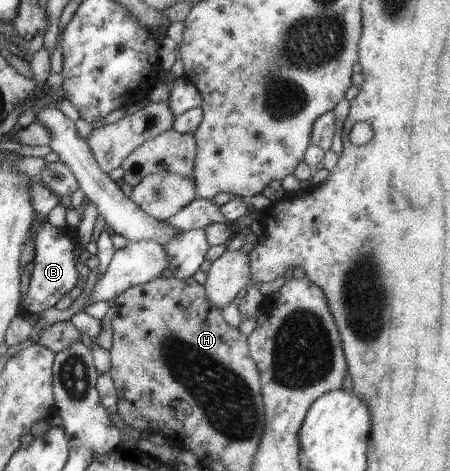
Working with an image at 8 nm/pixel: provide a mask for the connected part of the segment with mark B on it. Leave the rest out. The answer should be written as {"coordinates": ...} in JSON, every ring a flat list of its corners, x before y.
{"coordinates":[[35,212,34,219,31,221,30,229,26,240,33,239,34,258,31,260,33,267,28,291,21,302,21,312,24,314,36,315,54,306,54,304,63,296,67,295,79,281,74,262,72,261,72,250,75,248,76,238,69,236,68,227,56,227,51,225,43,215]]}

